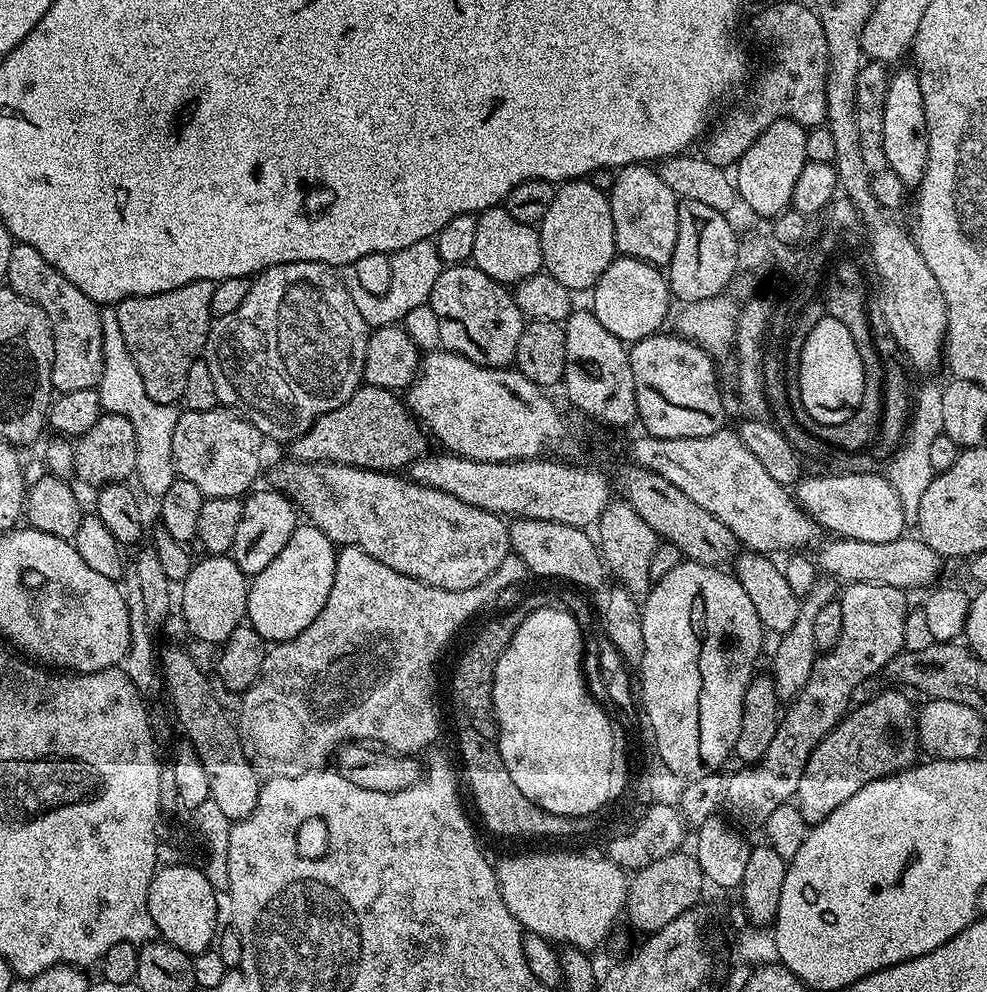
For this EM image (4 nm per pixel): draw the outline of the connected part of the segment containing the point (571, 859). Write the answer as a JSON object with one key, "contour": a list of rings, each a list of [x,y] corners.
{"contour":[[[528,852],[525,856],[508,856],[495,861],[496,881],[502,898],[524,932],[533,932],[557,946],[583,950],[596,948],[612,932],[628,903],[629,873],[612,860],[600,856],[583,856],[580,852]]]}

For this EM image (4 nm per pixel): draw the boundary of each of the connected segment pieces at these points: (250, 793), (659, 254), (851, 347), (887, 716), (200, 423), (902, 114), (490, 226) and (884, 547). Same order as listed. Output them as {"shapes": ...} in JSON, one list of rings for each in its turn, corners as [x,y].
{"shapes":[[[[172,644],[164,653],[161,651],[158,668],[162,673],[163,691],[168,691],[172,708],[176,711],[176,720],[180,723],[181,730],[188,735],[185,736],[187,743],[192,744],[198,758],[202,758],[202,766],[210,785],[208,798],[219,805],[219,809],[231,822],[245,820],[254,814],[254,806],[258,806],[262,776],[244,753],[233,717],[228,717],[219,698],[212,693],[212,684],[208,681],[207,674],[186,649]]],[[[627,164],[617,171],[616,181],[607,197],[614,218],[617,253],[645,260],[647,264],[669,264],[674,258],[674,244],[678,242],[680,200],[674,190],[666,186],[657,169],[648,164]]],[[[825,315],[810,330],[801,350],[802,403],[817,424],[841,424],[862,402],[863,366],[855,340],[841,321]]],[[[885,690],[872,702],[853,707],[848,715],[818,742],[816,749],[806,762],[806,770],[802,770],[802,782],[798,782],[794,800],[800,809],[802,818],[809,826],[822,822],[831,812],[838,810],[846,798],[854,798],[862,786],[875,780],[881,780],[911,768],[917,763],[918,756],[918,716],[912,713],[912,704],[908,701],[907,691]]],[[[223,406],[214,410],[181,411],[174,426],[176,475],[194,482],[205,498],[243,497],[260,472],[260,451],[264,444],[265,436],[251,422]]],[[[915,67],[900,68],[889,75],[886,111],[882,114],[882,138],[890,171],[902,178],[905,189],[919,189],[928,161],[928,135],[926,110],[922,106],[922,86],[916,77]]],[[[502,206],[487,208],[476,216],[476,221],[478,230],[474,237],[471,263],[482,270],[482,274],[494,278],[499,284],[515,286],[543,269],[540,233],[533,225],[518,222],[518,218],[510,218]]],[[[903,536],[894,542],[858,542],[843,538],[828,538],[815,549],[814,559],[817,569],[830,576],[837,576],[840,582],[878,582],[882,586],[894,586],[905,592],[916,588],[927,589],[935,585],[944,564],[943,557],[931,550],[919,537]]]]}

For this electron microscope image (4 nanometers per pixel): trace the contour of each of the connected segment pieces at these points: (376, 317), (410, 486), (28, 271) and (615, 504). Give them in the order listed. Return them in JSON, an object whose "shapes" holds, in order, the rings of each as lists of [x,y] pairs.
{"shapes":[[[[431,239],[414,242],[414,246],[406,246],[391,253],[390,260],[392,265],[388,268],[388,289],[381,296],[371,292],[358,277],[343,277],[350,298],[354,298],[354,306],[358,306],[358,314],[362,314],[362,318],[372,330],[399,325],[403,316],[410,315],[415,308],[425,307],[434,290],[434,282],[438,282],[438,274],[446,267]]],[[[285,459],[285,464],[272,468],[268,480],[273,489],[284,493],[301,513],[315,526],[321,528],[337,546],[361,548],[372,558],[378,558],[392,570],[406,574],[423,584],[442,590],[470,590],[478,586],[512,552],[508,524],[495,512],[470,506],[454,494],[416,484],[400,474],[375,472],[345,464],[304,464],[301,460]]],[[[13,243],[10,250],[10,270],[7,287],[19,296],[33,300],[47,314],[52,323],[54,338],[54,362],[52,363],[52,386],[57,393],[70,390],[90,390],[96,388],[102,378],[102,318],[101,305],[95,304],[70,278],[62,278],[34,246]]],[[[616,498],[608,503],[606,510],[602,510],[600,519],[594,525],[594,532],[607,571],[611,575],[613,572],[620,579],[617,581],[637,602],[643,602],[654,583],[650,578],[650,566],[654,562],[658,543],[650,522],[646,522],[646,518],[642,518],[642,514],[638,514],[638,510],[634,510],[634,506],[630,506],[627,500]]]]}

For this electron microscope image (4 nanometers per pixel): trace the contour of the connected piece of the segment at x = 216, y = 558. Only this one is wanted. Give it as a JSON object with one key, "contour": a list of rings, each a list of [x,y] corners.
{"contour":[[[208,554],[203,557],[205,560],[197,559],[193,563],[190,574],[185,576],[182,581],[182,587],[178,592],[178,608],[184,611],[184,620],[188,623],[188,628],[204,644],[223,645],[224,641],[234,634],[236,627],[245,623],[248,614],[248,586],[249,577],[238,570],[238,566],[232,561],[228,554]]]}

